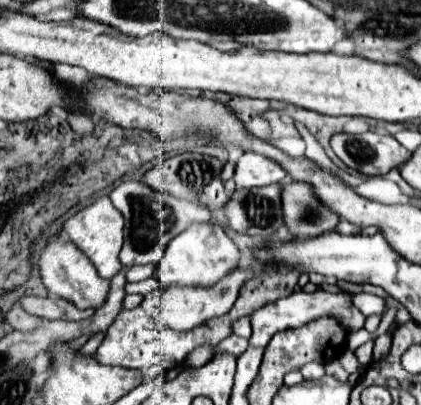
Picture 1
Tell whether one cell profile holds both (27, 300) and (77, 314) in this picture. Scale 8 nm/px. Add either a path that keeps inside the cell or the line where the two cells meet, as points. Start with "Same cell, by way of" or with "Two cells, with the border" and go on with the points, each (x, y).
Same cell, by way of (52, 307)

